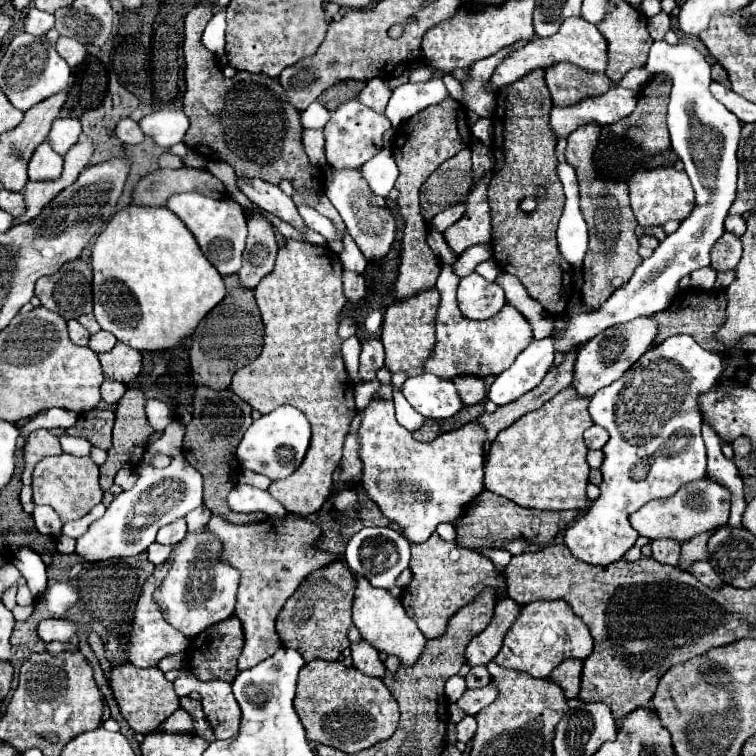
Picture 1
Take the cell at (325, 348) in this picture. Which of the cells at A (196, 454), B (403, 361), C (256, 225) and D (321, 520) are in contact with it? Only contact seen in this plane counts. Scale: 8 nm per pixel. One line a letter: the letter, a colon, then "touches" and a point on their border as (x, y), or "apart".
A: touches (240, 397)
B: apart
C: touches (271, 270)
D: touches (321, 506)

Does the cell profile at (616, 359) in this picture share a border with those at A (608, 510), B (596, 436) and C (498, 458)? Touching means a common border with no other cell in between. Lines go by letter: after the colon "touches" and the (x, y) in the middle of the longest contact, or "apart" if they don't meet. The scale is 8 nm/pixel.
A: touches (622, 373)
B: apart
C: touches (577, 392)

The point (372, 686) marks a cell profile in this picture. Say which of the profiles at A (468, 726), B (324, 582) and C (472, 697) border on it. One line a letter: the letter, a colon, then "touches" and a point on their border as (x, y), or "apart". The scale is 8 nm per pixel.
A: apart
B: touches (321, 658)
C: apart

